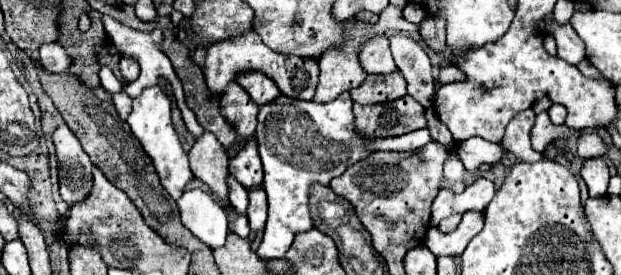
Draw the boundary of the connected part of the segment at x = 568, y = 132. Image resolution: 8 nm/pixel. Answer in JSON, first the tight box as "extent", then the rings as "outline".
{"extent":[530,113,578,153],"outline":[[[538,113],[536,115],[536,123],[530,131],[530,137],[532,137],[532,147],[534,151],[542,153],[546,149],[546,145],[554,143],[556,139],[570,139],[570,137],[578,137],[578,131],[576,129],[570,129],[568,125],[554,125],[550,119],[548,119],[548,113]]]}

